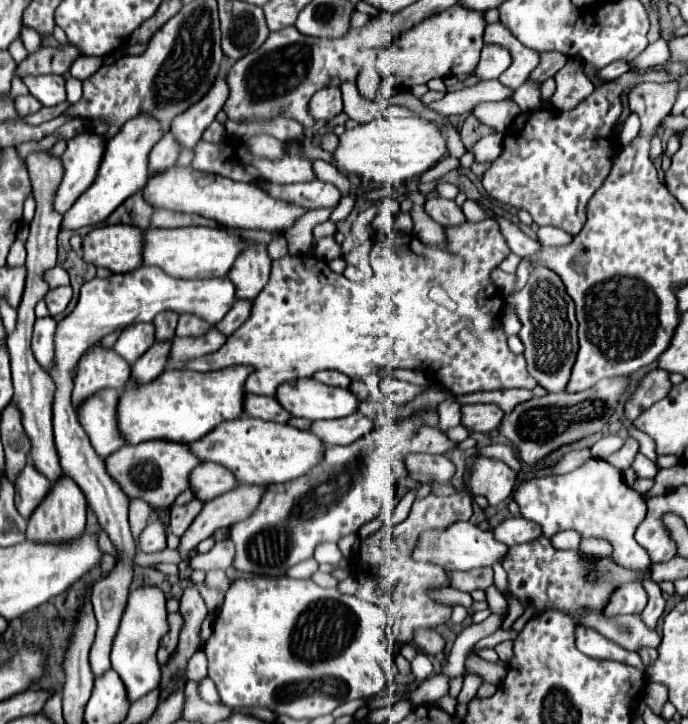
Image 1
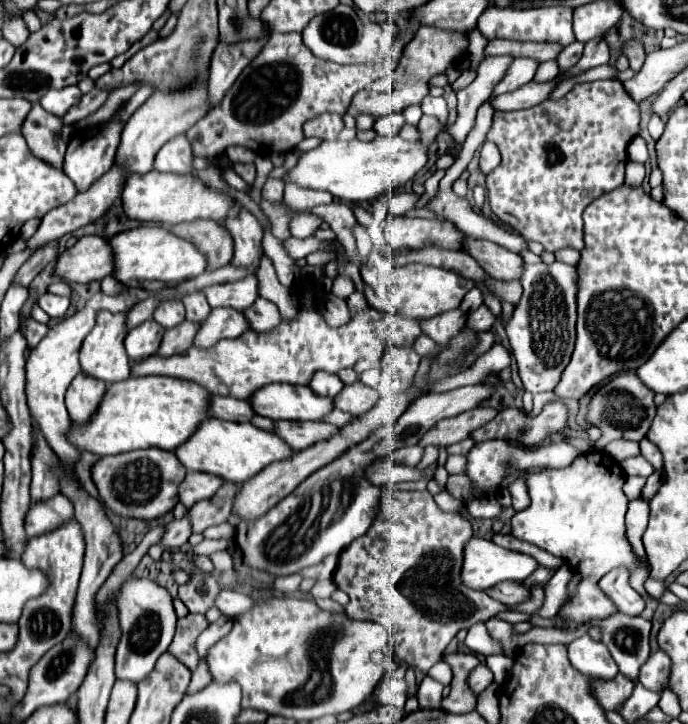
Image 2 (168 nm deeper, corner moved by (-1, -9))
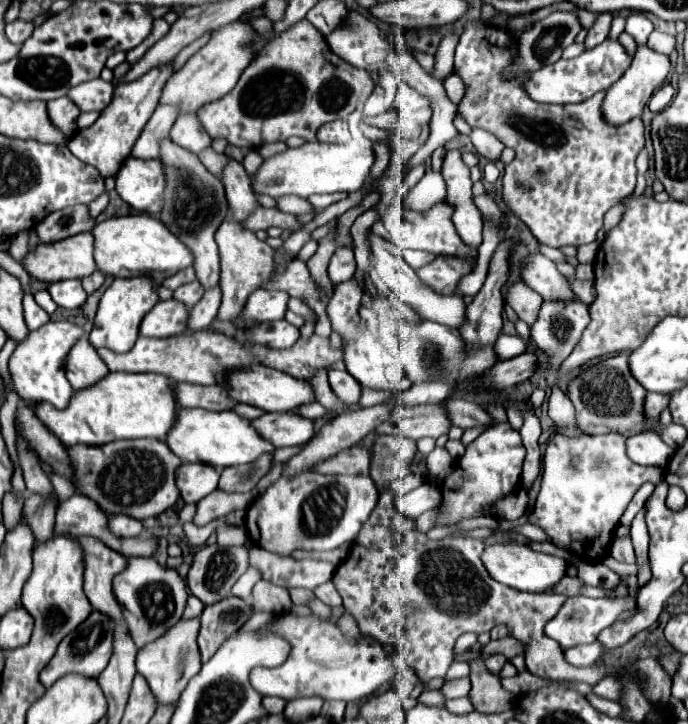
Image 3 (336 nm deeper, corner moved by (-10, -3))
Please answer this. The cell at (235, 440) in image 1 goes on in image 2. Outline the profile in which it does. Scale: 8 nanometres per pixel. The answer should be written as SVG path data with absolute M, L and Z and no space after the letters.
M205 419L199 423L197 429L199 431L195 431L191 435L191 439L187 439L187 443L183 443L183 447L175 449L177 459L185 465L187 471L211 473L211 475L217 475L231 483L245 483L247 479L257 475L269 463L285 459L293 453L293 449L283 439L279 439L271 431L257 429L251 423Z

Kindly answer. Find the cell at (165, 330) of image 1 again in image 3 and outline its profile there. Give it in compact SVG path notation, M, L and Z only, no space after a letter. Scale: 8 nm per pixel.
M192 281L192 283L188 283L188 285L178 287L178 289L174 291L174 297L172 297L172 299L180 301L180 303L186 305L188 309L192 309L192 305L196 305L196 303L202 299L202 295L204 295L202 285L200 285L198 281Z

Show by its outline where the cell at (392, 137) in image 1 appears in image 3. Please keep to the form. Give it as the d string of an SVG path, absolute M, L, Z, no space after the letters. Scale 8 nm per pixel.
M320 141L304 143L298 149L288 149L276 157L270 157L262 163L258 173L252 177L252 189L254 193L266 193L270 197L282 197L282 195L298 195L308 199L314 193L352 193L358 191L376 161L376 155L368 147L360 145L326 145Z

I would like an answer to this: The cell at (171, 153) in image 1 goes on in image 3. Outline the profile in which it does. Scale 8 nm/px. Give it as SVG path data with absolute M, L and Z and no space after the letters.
M180 115L170 129L170 139L182 149L188 149L196 155L206 147L210 147L212 143L212 139L208 137L208 133L204 133L204 127L200 125L196 115Z

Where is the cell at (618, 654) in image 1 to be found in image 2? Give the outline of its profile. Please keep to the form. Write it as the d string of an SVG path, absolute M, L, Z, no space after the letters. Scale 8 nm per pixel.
M583 635L569 643L569 663L583 675L613 679L619 669L617 663L611 659L611 653L603 643L595 643L589 635Z

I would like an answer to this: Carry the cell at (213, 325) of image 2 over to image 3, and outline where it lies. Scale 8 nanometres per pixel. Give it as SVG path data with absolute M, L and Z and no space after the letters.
M256 289L248 299L244 309L238 315L238 321L244 325L276 321L284 317L288 303L288 293L284 291L264 291Z

